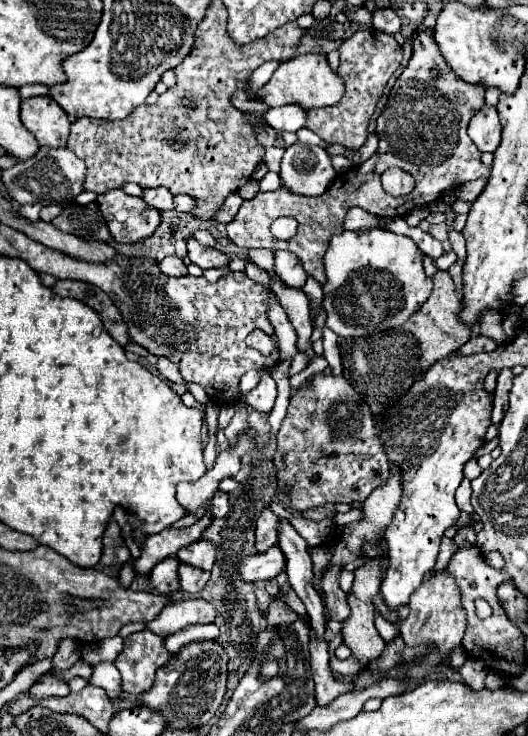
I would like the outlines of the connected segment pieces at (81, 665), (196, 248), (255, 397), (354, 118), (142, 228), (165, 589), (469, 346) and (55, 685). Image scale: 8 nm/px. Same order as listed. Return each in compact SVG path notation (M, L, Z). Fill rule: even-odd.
M79 660L73 668L69 668L69 670L53 670L55 674L59 674L59 676L63 676L63 678L67 678L67 682L71 680L71 678L75 678L75 676L83 676L85 680L89 680L91 678L91 666L87 664L87 662L83 662L83 660Z
M187 238L187 256L191 258L193 264L197 264L199 268L207 270L207 268L221 268L223 264L227 264L227 256L215 248L207 248L201 246L197 240Z
M269 368L263 370L263 376L261 376L261 382L245 396L245 404L251 406L253 410L261 412L261 414L269 414L273 410L273 404L275 404L275 398L277 398L277 384L275 380L267 374Z
M359 28L351 38L341 44L339 54L339 76L345 82L345 94L335 106L307 110L305 128L321 136L325 142L335 142L349 150L357 150L367 138L367 126L375 112L375 104L379 102L393 72L399 68L403 52L401 44L391 34L373 28Z
M109 190L97 196L99 210L117 242L137 242L155 232L161 222L159 210L145 204L143 198L129 196L123 190Z
M169 556L165 560L161 560L153 570L151 570L151 586L159 592L159 594L173 594L179 590L179 558L177 556Z
M479 334L479 336L473 336L471 340L467 340L463 344L463 348L459 348L459 352L461 354L479 354L479 352L491 352L495 348L497 348L497 344L495 344L493 338L487 338L487 336Z
M49 674L49 676L43 676L39 678L29 690L27 694L35 700L45 700L45 698L51 698L51 696L65 696L65 686L69 686L63 678L57 678L55 674Z

